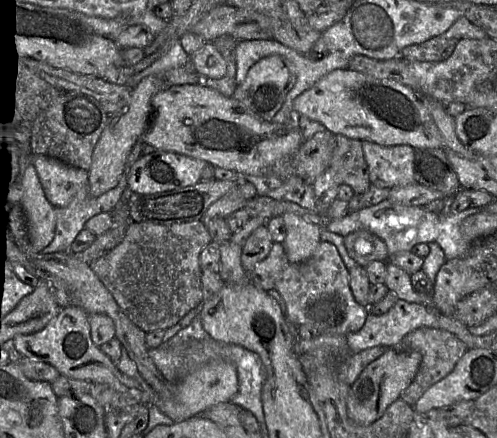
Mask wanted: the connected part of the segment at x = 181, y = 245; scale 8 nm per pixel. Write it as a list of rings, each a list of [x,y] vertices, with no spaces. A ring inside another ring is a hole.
[[[203,220],[171,224],[133,223],[124,239],[111,251],[89,264],[129,319],[146,333],[166,330],[205,300],[201,287],[200,254],[212,242]]]

